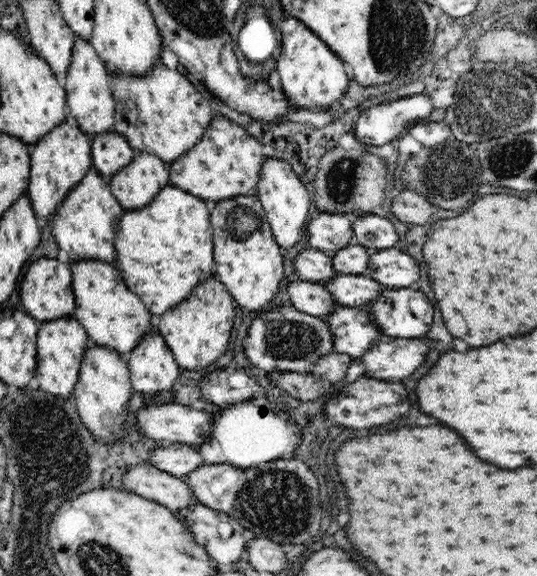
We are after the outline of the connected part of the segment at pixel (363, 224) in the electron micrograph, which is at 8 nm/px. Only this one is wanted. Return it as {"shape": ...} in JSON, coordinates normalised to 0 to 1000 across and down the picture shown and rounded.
{"shape":[[[696,370],[657,378],[657,405],[667,425],[696,438],[736,431],[743,424],[736,391]]]}

